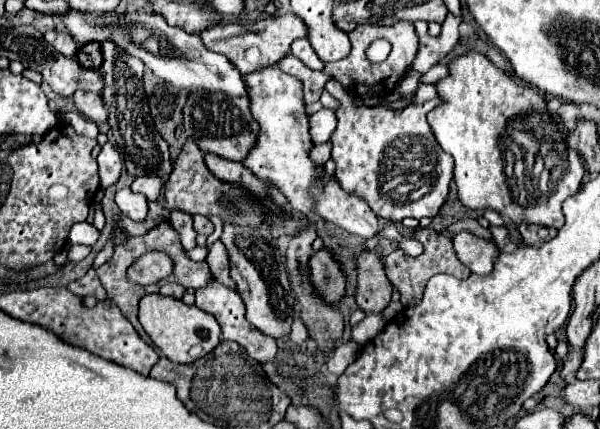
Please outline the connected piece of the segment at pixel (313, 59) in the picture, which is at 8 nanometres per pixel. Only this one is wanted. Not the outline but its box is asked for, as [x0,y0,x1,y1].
[291,39,325,71]

